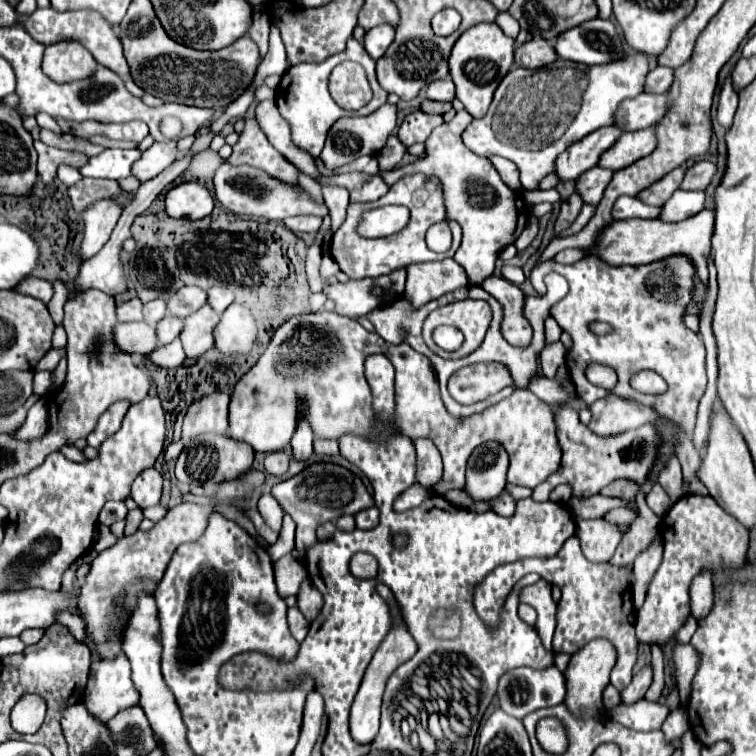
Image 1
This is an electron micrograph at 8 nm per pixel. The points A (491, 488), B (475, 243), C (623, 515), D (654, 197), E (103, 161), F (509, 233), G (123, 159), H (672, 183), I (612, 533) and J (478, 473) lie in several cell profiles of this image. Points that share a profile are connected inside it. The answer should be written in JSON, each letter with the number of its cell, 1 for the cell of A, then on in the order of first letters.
{"A":1,"B":2,"C":3,"D":4,"E":5,"F":2,"G":5,"H":4,"I":6,"J":1}

